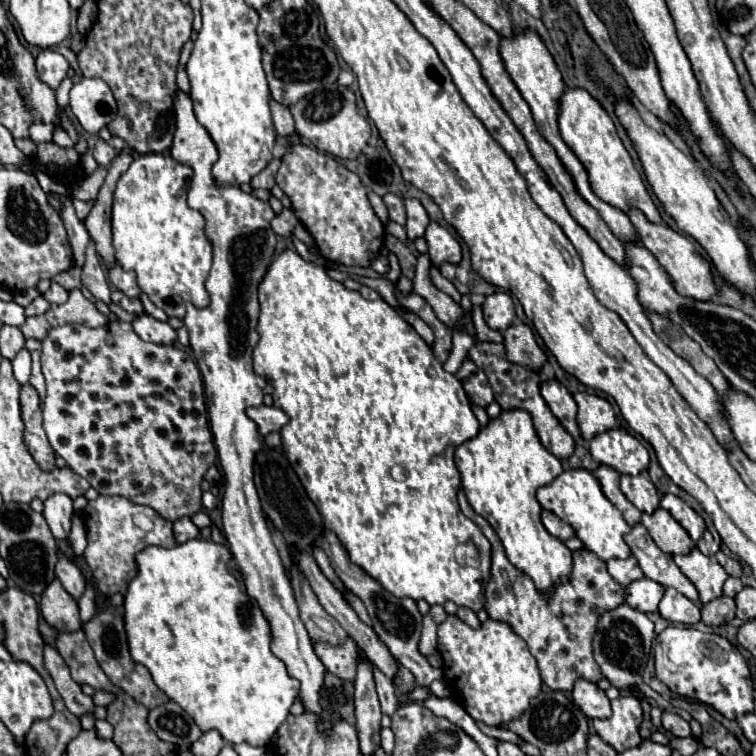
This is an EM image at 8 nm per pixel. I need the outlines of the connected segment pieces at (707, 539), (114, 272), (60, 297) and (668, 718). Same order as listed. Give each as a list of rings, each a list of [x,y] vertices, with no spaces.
[[[707,530],[707,532],[701,536],[701,540],[697,542],[697,548],[699,548],[705,556],[713,556],[713,554],[719,550],[719,544],[713,540],[711,532]]]
[[[115,264],[115,266],[109,270],[109,280],[111,280],[111,284],[113,284],[117,290],[121,290],[127,298],[131,298],[131,300],[137,300],[137,298],[139,298],[141,290],[139,290],[139,286],[137,286],[137,280],[135,280],[135,274],[133,274],[133,272],[125,272],[119,264]]]
[[[51,284],[51,288],[43,294],[43,298],[47,300],[47,302],[51,302],[51,304],[63,304],[67,298],[69,298],[69,294],[67,294],[67,290],[65,288],[61,288],[59,284]]]
[[[663,710],[661,724],[663,724],[663,728],[669,730],[673,736],[679,736],[679,738],[687,738],[687,736],[691,736],[691,728],[689,728],[689,724],[687,724],[681,716],[677,716],[677,714],[671,714],[671,712]]]

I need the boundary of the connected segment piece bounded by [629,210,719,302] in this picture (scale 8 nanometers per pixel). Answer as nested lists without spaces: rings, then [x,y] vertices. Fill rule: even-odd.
[[[629,210],[629,218],[633,222],[633,226],[637,228],[643,246],[657,258],[657,262],[667,270],[667,274],[673,278],[675,288],[681,296],[687,298],[695,298],[695,300],[711,300],[719,294],[717,284],[713,280],[713,272],[711,272],[711,264],[707,262],[707,258],[703,258],[703,254],[699,254],[699,250],[681,234],[677,234],[675,230],[671,230],[665,224],[653,224],[649,222],[639,210]]]

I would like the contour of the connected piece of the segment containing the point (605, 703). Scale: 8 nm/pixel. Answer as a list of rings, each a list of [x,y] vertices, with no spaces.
[[[577,680],[573,688],[573,700],[587,718],[609,718],[611,704],[607,694],[589,680]]]

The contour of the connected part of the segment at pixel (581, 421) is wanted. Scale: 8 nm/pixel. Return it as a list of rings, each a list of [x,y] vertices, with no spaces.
[[[579,392],[575,394],[575,402],[579,406],[577,426],[583,440],[591,440],[593,436],[615,428],[615,412],[605,398],[589,392]]]

